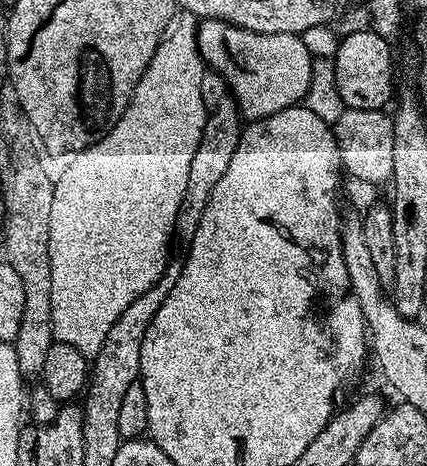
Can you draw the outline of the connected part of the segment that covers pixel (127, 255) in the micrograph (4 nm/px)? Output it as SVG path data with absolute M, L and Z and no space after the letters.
M182 16L171 25L162 43L156 48L144 76L140 76L140 84L136 84L134 95L130 97L128 108L124 116L108 131L96 144L92 144L87 150L77 151L69 159L70 162L54 181L54 199L52 200L52 220L48 228L48 256L52 264L52 324L54 325L55 339L64 344L72 344L76 352L80 352L87 360L93 360L100 352L100 344L104 344L104 336L108 336L108 328L120 320L120 312L136 300L136 296L144 296L156 280L166 270L166 263L171 257L170 242L174 238L174 225L176 224L176 212L180 208L180 200L184 200L184 188L188 184L188 168L192 168L192 156L200 144L200 136L204 132L207 109L204 100L200 96L200 80L204 69L204 60L198 51L198 32L193 17Z

